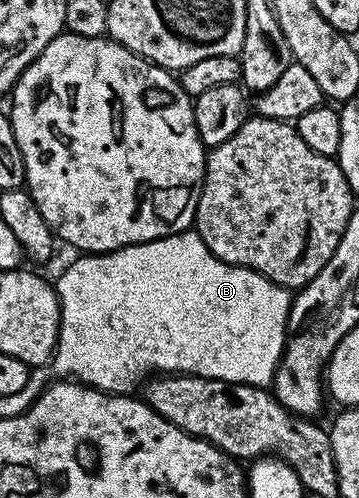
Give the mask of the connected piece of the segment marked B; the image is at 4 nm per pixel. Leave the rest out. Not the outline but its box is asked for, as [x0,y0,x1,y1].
[50,229,293,396]

